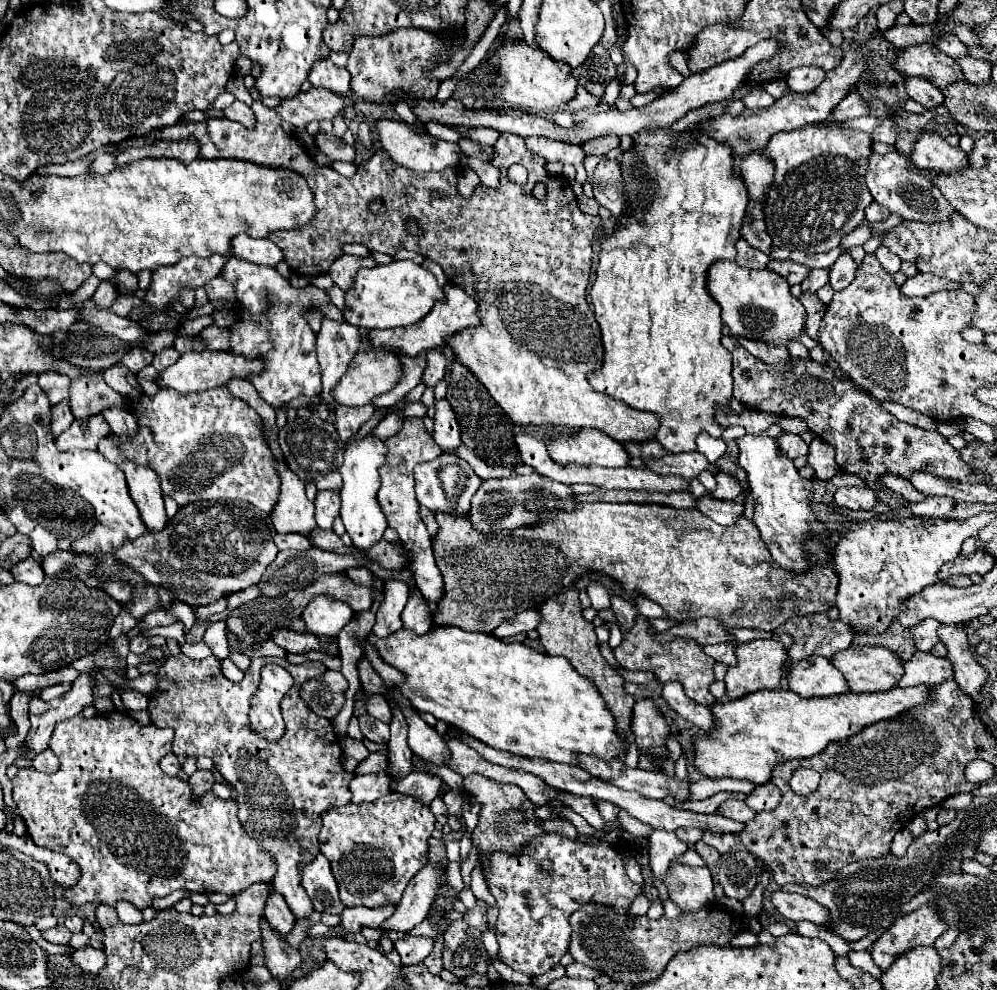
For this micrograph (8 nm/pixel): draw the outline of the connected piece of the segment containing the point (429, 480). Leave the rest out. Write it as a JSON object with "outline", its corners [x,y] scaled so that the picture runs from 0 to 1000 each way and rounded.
{"outline":[[[444,458],[434,466],[420,468],[416,472],[416,496],[422,510],[426,510],[432,516],[446,516],[454,520],[466,520],[472,514],[472,502],[480,494],[484,486],[476,480],[472,470],[456,460]]]}

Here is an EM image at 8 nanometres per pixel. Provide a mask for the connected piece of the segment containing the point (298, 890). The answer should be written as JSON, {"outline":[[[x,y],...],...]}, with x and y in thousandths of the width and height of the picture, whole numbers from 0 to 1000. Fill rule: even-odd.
{"outline":[[[184,662],[180,664],[170,664],[163,674],[159,674],[159,694],[157,698],[149,704],[149,718],[151,718],[151,728],[157,734],[172,734],[176,738],[176,748],[174,748],[174,761],[178,765],[210,765],[214,769],[214,775],[224,783],[224,787],[238,799],[236,807],[240,811],[240,827],[254,847],[262,852],[262,858],[270,860],[278,868],[278,882],[276,882],[276,900],[284,904],[292,920],[296,922],[298,928],[308,926],[314,920],[312,908],[302,896],[302,874],[312,872],[318,862],[320,862],[320,852],[318,843],[322,839],[322,823],[330,815],[336,813],[348,813],[352,809],[352,799],[350,799],[350,789],[354,787],[354,781],[346,779],[342,773],[342,755],[340,746],[334,740],[332,728],[316,722],[300,704],[300,694],[316,684],[324,682],[326,672],[320,668],[306,668],[302,672],[290,672],[286,666],[276,666],[276,664],[260,664],[254,666],[250,676],[246,678],[246,686],[242,690],[232,690],[230,686],[224,684],[222,680],[222,668],[218,664],[208,664],[204,668],[190,668]],[[264,672],[282,672],[288,676],[296,688],[296,692],[286,700],[282,706],[282,720],[286,728],[286,742],[278,751],[270,751],[256,742],[250,736],[250,708],[254,700],[260,694],[260,678]]]}

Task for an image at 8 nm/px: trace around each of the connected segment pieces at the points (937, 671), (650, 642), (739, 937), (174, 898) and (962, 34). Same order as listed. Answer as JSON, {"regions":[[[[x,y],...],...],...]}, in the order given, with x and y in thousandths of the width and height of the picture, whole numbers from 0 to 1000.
{"regions":[[[[918,658],[912,668],[906,668],[906,684],[900,694],[918,694],[918,692],[942,692],[948,686],[956,684],[956,674],[950,664],[936,664],[934,660]]],[[[641,623],[637,633],[629,639],[625,649],[615,656],[615,662],[623,674],[629,678],[653,678],[663,692],[671,688],[679,688],[685,692],[685,698],[691,706],[713,714],[717,710],[717,704],[711,700],[711,692],[717,688],[715,684],[715,672],[717,668],[705,660],[705,656],[693,647],[693,645],[675,645],[671,649],[659,649],[657,637],[651,633],[647,623]]],[[[750,939],[743,940],[732,952],[734,957],[757,957],[761,955],[760,947]]],[[[178,899],[176,902],[172,902],[172,904],[168,904],[164,907],[155,907],[152,912],[152,916],[159,920],[168,917],[172,917],[178,910],[189,905],[189,901],[185,899]]],[[[958,25],[956,27],[956,33],[969,46],[980,45],[984,47],[984,44],[982,43],[982,39],[980,38],[980,36],[975,31],[973,31],[968,25]]]]}

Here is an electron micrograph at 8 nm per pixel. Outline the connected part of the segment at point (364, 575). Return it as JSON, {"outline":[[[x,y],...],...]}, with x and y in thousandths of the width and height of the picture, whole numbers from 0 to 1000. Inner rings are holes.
{"outline":[[[362,573],[362,575],[348,575],[346,581],[348,581],[354,589],[360,589],[360,591],[368,591],[368,593],[372,593],[372,595],[374,595],[374,603],[384,605],[384,601],[378,601],[378,597],[376,597],[376,591],[374,591],[374,579],[372,579],[370,575],[366,575],[366,573]]]}

